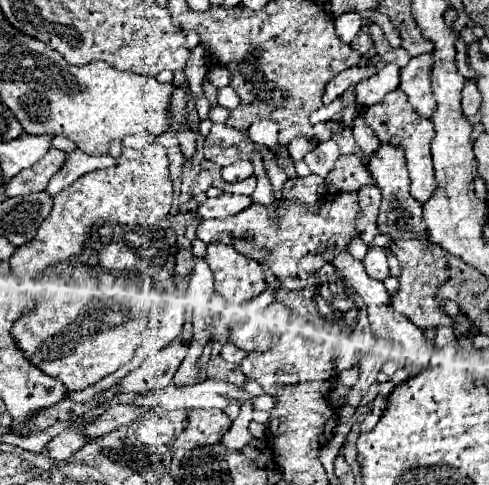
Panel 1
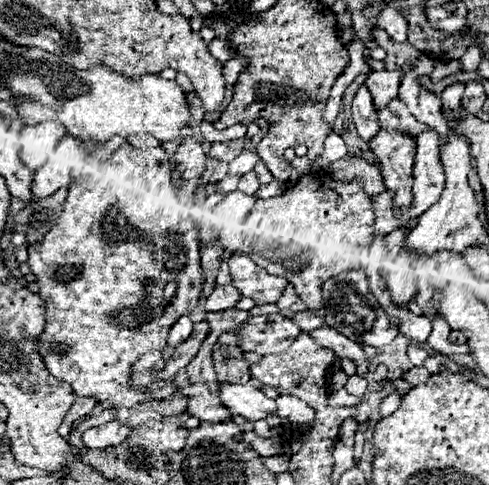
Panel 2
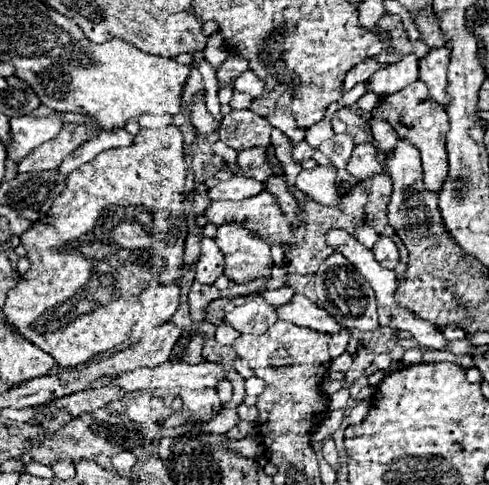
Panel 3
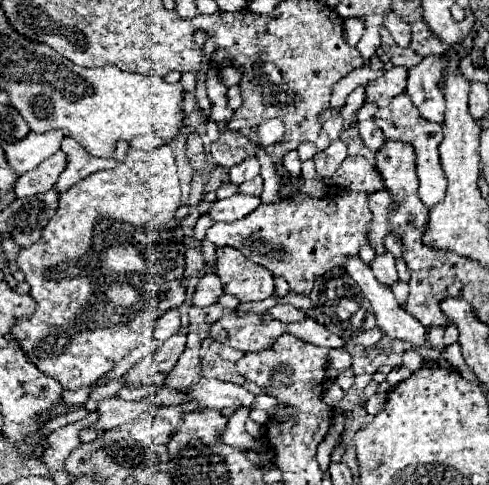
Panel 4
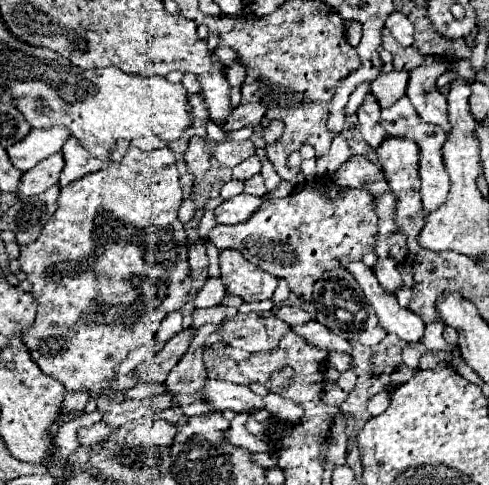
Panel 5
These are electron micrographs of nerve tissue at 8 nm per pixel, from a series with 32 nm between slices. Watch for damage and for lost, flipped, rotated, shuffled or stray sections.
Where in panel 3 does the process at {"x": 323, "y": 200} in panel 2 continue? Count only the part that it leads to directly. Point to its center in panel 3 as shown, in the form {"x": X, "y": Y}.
{"x": 304, "y": 245}

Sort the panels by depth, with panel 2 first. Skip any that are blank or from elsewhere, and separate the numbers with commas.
2, 5, 4, 1, 3

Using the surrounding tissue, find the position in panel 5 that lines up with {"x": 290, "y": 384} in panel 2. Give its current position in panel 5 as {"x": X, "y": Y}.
{"x": 282, "y": 381}

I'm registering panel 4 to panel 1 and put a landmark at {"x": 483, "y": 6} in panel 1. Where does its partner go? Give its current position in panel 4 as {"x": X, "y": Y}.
{"x": 488, "y": 7}

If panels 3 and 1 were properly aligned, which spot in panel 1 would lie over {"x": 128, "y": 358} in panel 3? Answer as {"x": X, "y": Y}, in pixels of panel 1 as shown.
{"x": 133, "y": 380}

